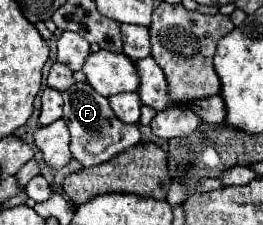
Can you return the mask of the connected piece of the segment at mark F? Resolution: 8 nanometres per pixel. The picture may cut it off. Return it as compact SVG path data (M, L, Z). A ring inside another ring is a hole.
M75 83L71 89L63 91L63 99L65 99L63 119L67 121L69 129L73 131L73 149L85 151L85 159L81 159L83 167L105 163L105 161L113 159L115 155L141 143L139 125L135 125L135 123L125 125L123 121L119 121L113 115L109 101L103 95L99 95L89 83ZM85 135L87 135L87 143L85 143Z

